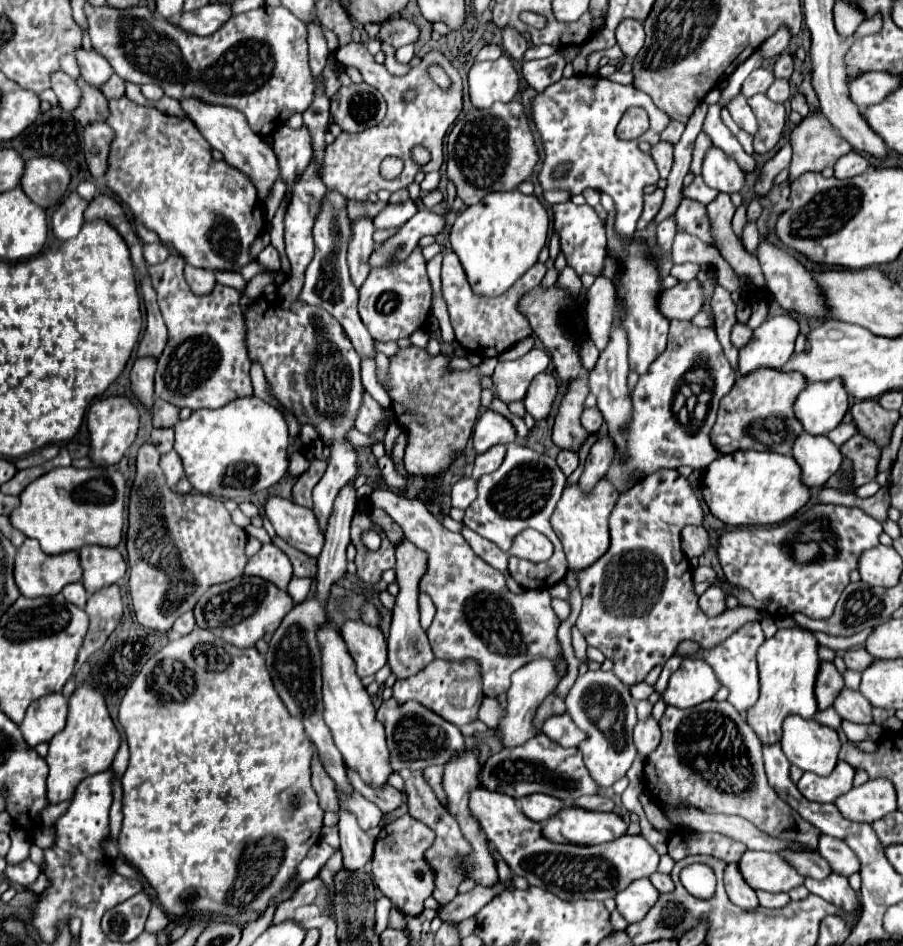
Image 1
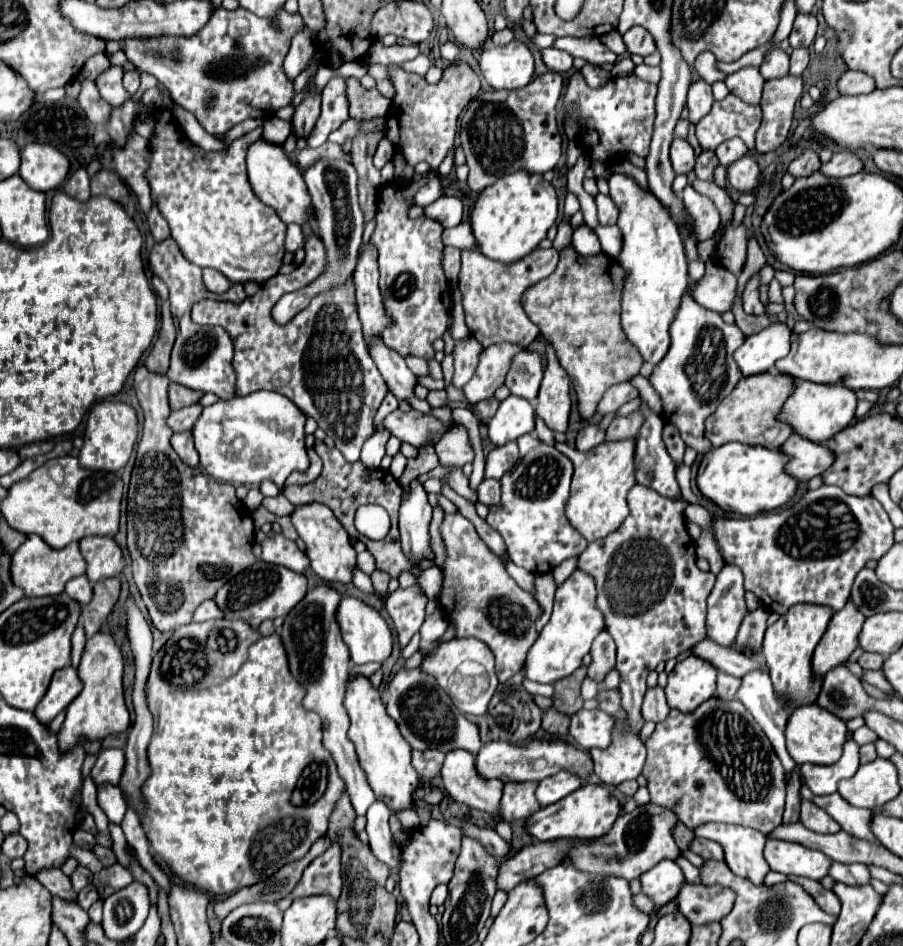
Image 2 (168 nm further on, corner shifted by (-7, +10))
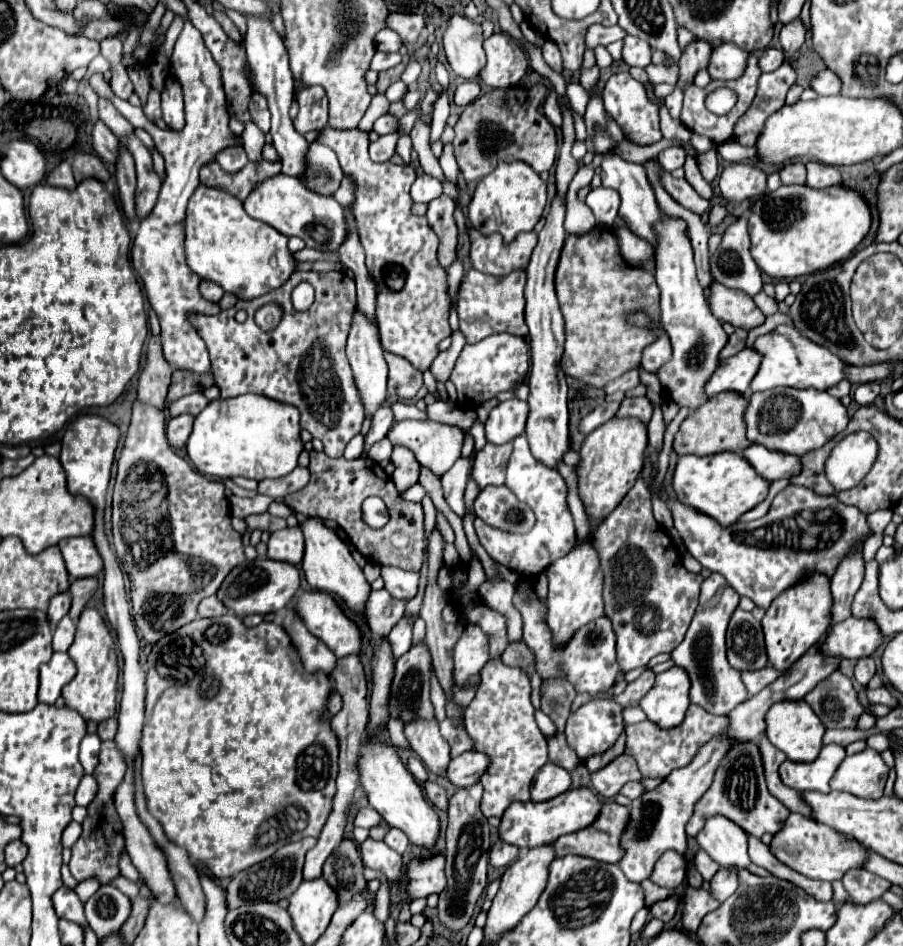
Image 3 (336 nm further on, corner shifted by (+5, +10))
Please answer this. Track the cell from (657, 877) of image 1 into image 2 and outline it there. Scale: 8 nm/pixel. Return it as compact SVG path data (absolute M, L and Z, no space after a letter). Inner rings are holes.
M686 883L678 895L678 909L694 925L720 921L734 907L736 893L722 885L692 885Z

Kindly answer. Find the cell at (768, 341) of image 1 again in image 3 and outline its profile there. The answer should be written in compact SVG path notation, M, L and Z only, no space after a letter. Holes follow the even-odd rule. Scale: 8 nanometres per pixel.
M744 347L740 353L724 359L716 373L706 383L706 395L714 397L722 391L736 391L736 393L748 393L750 381L754 379L754 373L758 371L758 365L762 363L762 353L758 353L754 347Z

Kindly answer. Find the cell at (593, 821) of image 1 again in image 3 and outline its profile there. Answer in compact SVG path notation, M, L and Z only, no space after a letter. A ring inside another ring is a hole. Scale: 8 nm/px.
M576 787L568 789L566 793L554 797L554 801L542 801L542 803L514 803L506 813L502 815L500 823L500 837L506 843L512 843L516 847L540 847L550 845L558 837L566 833L574 833L578 829L584 829L584 825L592 825L602 809L600 797L590 787Z

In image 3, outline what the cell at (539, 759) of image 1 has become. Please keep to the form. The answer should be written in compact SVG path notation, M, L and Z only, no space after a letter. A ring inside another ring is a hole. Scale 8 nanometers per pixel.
M476 749L464 751L462 755L452 759L446 779L456 787L470 787L480 783L480 777L486 773L488 765L490 765L490 757L486 753Z

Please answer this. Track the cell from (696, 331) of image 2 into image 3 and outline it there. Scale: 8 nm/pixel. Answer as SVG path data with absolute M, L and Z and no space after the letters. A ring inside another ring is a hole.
M662 215L662 221L654 227L658 233L658 253L656 253L656 283L660 287L660 319L662 319L662 327L666 331L666 335L672 341L672 359L666 361L666 365L662 365L656 375L660 379L660 385L666 387L668 397L678 403L678 407L688 407L690 411L698 409L700 405L704 405L706 393L702 393L702 385L706 385L706 381L712 377L714 369L718 369L720 365L720 351L726 347L728 343L728 335L724 333L720 321L710 313L708 303L706 303L706 295L704 289L700 287L698 279L696 279L696 267L694 267L694 259L692 259L692 249L690 249L690 241L686 237L686 223L666 217Z

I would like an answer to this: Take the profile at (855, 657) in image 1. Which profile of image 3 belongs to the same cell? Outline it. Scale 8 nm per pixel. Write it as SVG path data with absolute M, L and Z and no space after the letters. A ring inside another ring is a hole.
M862 657L862 659L858 659L858 663L856 663L856 667L854 667L854 677L856 677L856 681L862 685L862 687L866 687L868 685L868 681L870 681L870 677L876 673L876 665L874 665L874 659L872 657Z

